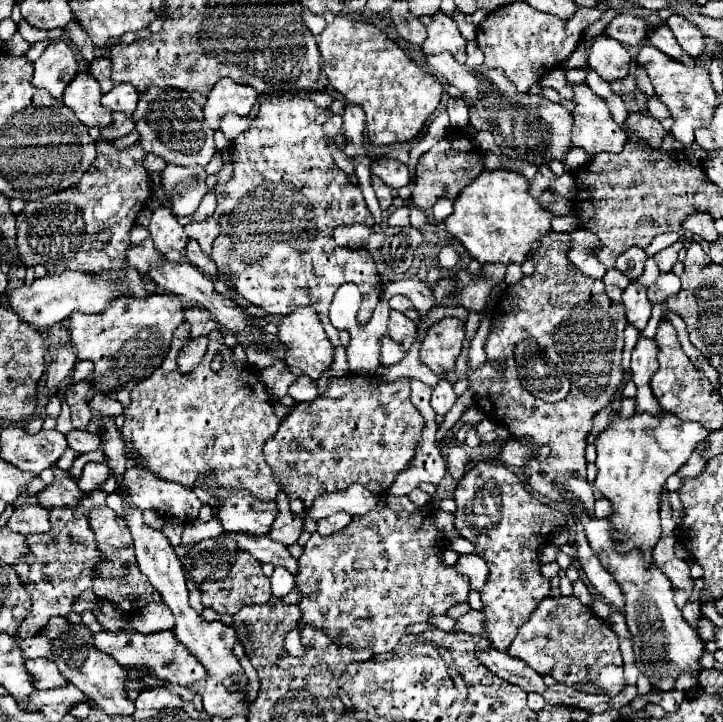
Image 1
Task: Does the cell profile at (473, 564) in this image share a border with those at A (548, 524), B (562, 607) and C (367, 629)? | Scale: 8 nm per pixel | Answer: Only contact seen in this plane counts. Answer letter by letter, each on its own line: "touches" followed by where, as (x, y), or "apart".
A: touches (487, 568)
B: apart
C: touches (465, 576)

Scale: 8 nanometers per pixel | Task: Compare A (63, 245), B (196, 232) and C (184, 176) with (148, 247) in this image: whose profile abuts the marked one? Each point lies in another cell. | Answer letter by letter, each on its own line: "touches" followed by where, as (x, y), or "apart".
A: touches (125, 256)
B: apart
C: apart

